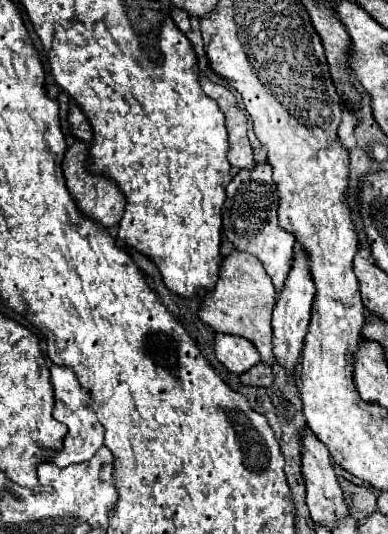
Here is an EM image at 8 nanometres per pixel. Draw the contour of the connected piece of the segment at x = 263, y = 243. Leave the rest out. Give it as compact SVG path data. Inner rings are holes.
M260 163L254 169L242 169L226 189L228 199L222 207L222 229L224 235L238 251L246 251L258 257L270 275L276 293L280 293L286 275L292 267L292 251L296 237L286 233L278 225L278 187L272 181L272 169L268 163Z

